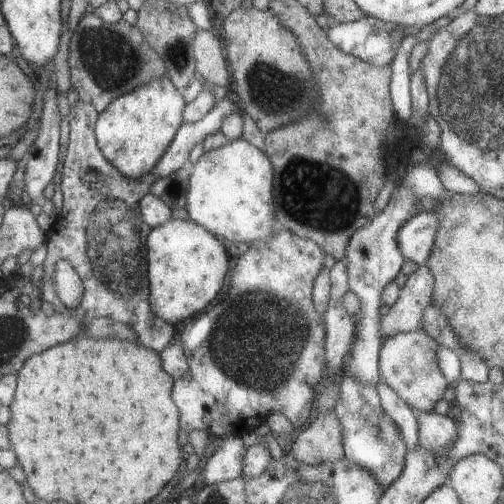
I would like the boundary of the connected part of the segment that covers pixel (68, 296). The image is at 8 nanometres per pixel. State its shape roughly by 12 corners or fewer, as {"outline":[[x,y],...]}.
{"outline":[[58,260],[53,275],[54,294],[69,309],[83,298],[76,270]]}

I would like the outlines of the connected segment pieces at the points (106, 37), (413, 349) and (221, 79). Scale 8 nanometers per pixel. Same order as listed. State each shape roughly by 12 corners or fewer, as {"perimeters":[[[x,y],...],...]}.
{"perimeters":[[[89,10],[71,33],[79,100],[99,114],[168,77],[137,26]],[[424,330],[384,338],[379,370],[415,412],[449,385]],[[211,30],[193,41],[196,75],[228,87],[230,72],[222,44]]]}

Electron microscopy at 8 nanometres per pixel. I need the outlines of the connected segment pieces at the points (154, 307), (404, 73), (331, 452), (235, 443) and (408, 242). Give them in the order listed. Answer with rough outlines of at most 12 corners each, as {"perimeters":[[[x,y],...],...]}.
{"perimeters":[[[191,220],[146,238],[151,310],[200,315],[228,274],[228,252]],[[406,35],[391,63],[391,100],[398,122],[411,106],[411,51],[420,41]],[[334,411],[319,413],[290,451],[298,464],[344,459]],[[226,436],[208,458],[208,483],[243,476],[242,437]],[[420,212],[398,232],[405,259],[427,265],[439,227]]]}

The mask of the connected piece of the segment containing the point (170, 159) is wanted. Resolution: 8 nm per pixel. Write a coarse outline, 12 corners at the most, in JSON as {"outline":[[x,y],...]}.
{"outline":[[227,96],[201,120],[184,122],[152,173],[169,176],[186,166],[195,144],[241,112]]}

